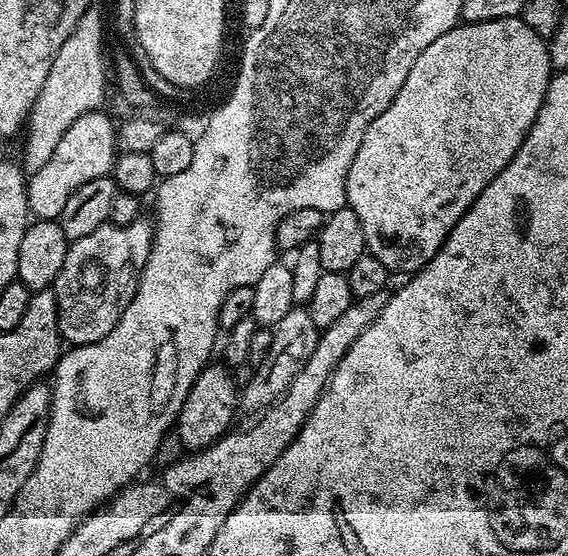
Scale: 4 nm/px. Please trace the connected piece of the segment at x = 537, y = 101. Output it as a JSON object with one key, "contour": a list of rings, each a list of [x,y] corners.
{"contour":[[[509,16],[508,18],[496,18],[488,22],[472,22],[471,24],[459,22],[452,30],[440,34],[436,42],[432,42],[422,51],[420,58],[416,58],[412,70],[408,70],[408,78],[404,78],[404,86],[392,98],[392,106],[384,110],[364,130],[364,138],[360,142],[360,150],[356,150],[356,158],[352,158],[352,166],[348,166],[348,178],[346,179],[346,202],[349,208],[360,218],[360,226],[364,226],[364,238],[366,239],[366,252],[369,255],[380,258],[384,262],[387,273],[406,272],[413,274],[419,272],[428,261],[437,254],[440,246],[448,238],[452,226],[460,222],[460,218],[476,202],[476,198],[512,162],[516,150],[524,142],[532,122],[536,122],[536,114],[540,106],[546,101],[546,87],[550,85],[552,69],[550,66],[550,50],[547,41],[538,37],[536,30],[528,26],[521,16]]]}

